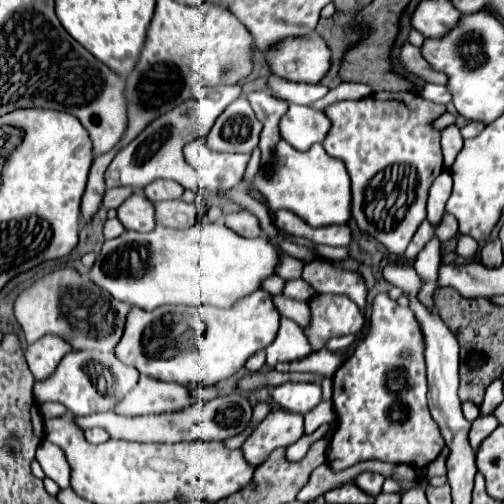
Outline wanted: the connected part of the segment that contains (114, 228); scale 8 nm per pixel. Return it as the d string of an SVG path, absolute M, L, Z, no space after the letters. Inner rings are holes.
M118 218L106 220L106 224L104 224L104 238L106 238L106 240L116 238L116 236L120 236L122 232L124 232L124 226L120 224L120 220L118 220Z

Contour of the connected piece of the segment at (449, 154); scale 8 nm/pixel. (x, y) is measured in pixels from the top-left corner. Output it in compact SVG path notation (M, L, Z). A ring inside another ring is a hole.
M450 124L448 128L442 130L442 152L444 152L444 168L448 170L452 166L452 160L456 158L456 154L462 148L462 136L460 136L460 128L456 124Z

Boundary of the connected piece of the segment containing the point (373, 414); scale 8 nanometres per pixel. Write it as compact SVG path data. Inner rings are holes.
M378 294L372 300L370 320L370 336L332 378L338 428L326 452L328 466L332 472L340 472L364 460L382 460L422 470L438 458L444 446L440 428L426 404L428 382L422 332L412 310L398 306L388 294Z

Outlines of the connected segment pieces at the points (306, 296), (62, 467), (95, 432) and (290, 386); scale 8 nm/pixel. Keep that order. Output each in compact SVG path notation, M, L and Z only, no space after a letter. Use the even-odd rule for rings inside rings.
M302 278L288 280L288 282L286 282L286 288L284 288L282 294L284 294L286 298L300 300L300 302L306 302L306 304L310 304L310 302L318 296L318 292L316 292L308 282L304 282Z
M44 440L36 450L36 460L40 462L44 474L52 478L60 488L70 486L70 468L66 464L64 452L60 446Z
M98 426L84 430L84 434L86 434L86 440L92 444L100 444L100 442L108 440L108 432L104 428L98 428Z
M286 382L282 386L272 388L270 392L272 400L290 412L298 412L298 414L306 414L310 412L314 406L320 404L322 400L322 386L316 382Z

